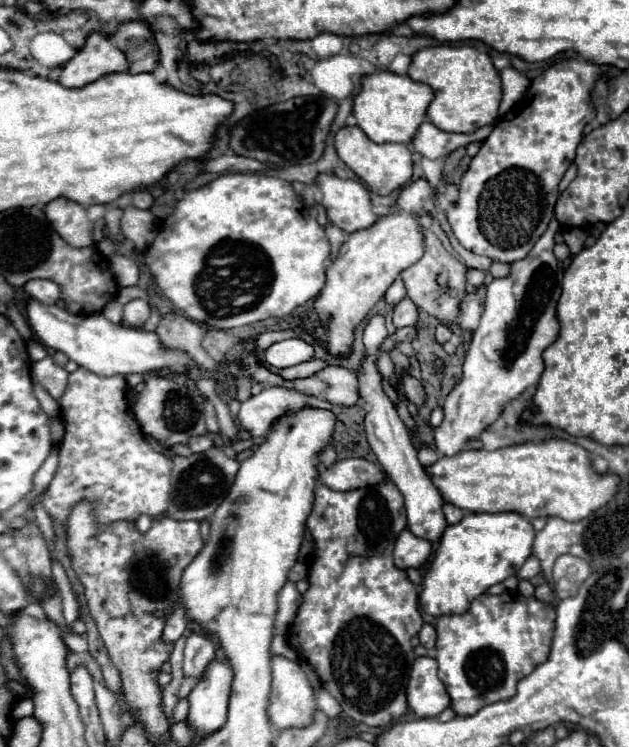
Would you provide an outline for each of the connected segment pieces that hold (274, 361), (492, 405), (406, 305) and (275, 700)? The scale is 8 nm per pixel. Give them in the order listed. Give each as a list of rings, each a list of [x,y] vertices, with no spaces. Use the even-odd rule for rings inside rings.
[[[286,339],[266,349],[264,361],[274,369],[284,369],[310,361],[312,355],[314,355],[314,343],[306,343],[302,339]]]
[[[552,219],[548,231],[538,239],[538,243],[532,247],[532,251],[512,263],[512,269],[506,277],[494,279],[488,285],[486,293],[486,307],[480,319],[480,325],[474,331],[474,337],[470,341],[464,365],[462,365],[462,379],[458,385],[450,391],[450,395],[444,401],[444,421],[440,427],[434,429],[434,439],[436,439],[436,449],[440,455],[456,455],[466,449],[468,441],[480,439],[482,431],[486,431],[504,411],[504,407],[518,399],[526,389],[534,387],[540,381],[540,375],[544,371],[544,361],[542,361],[542,351],[558,337],[558,321],[556,321],[556,301],[560,297],[560,267],[558,261],[552,253],[554,247],[554,233],[560,231],[560,225],[556,219]]]
[[[404,297],[400,303],[394,305],[392,321],[394,321],[396,329],[406,327],[406,325],[414,325],[418,321],[418,307],[414,305],[414,301],[410,297]]]
[[[272,657],[272,691],[270,691],[270,707],[268,717],[276,729],[290,729],[290,727],[308,727],[314,721],[316,705],[314,705],[314,689],[310,687],[310,681],[306,673],[300,669],[298,663],[284,659],[284,657]]]

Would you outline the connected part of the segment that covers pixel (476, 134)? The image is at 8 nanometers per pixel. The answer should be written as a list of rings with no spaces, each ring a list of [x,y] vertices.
[[[424,121],[412,141],[414,149],[422,153],[428,159],[444,159],[450,153],[454,153],[458,147],[466,147],[474,141],[484,141],[486,135],[490,135],[490,127],[480,127],[472,133],[446,133],[438,127],[434,127],[432,121]]]

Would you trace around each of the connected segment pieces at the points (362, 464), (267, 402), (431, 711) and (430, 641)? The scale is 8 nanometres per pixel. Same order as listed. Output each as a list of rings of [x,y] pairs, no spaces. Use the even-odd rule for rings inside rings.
[[[342,459],[336,461],[330,469],[320,467],[320,477],[324,485],[336,491],[350,491],[368,485],[378,485],[386,481],[386,475],[380,465],[366,459]]]
[[[266,387],[258,395],[252,395],[240,405],[238,411],[238,423],[242,429],[246,429],[250,435],[266,437],[270,423],[278,419],[280,415],[300,411],[304,405],[310,407],[324,407],[330,409],[330,403],[322,403],[314,397],[302,395],[294,389],[286,387]]]
[[[418,657],[408,681],[408,705],[418,717],[436,717],[450,705],[450,697],[438,679],[438,663],[432,657]]]
[[[424,623],[424,627],[422,627],[422,631],[418,633],[418,637],[420,637],[420,645],[422,645],[422,647],[426,647],[428,651],[434,649],[434,643],[436,643],[436,629],[434,629],[432,625]]]

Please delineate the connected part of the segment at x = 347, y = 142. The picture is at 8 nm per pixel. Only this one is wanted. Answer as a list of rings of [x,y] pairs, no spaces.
[[[344,127],[336,133],[334,147],[338,151],[338,157],[378,195],[390,195],[412,179],[412,153],[402,143],[376,145],[360,127]]]

